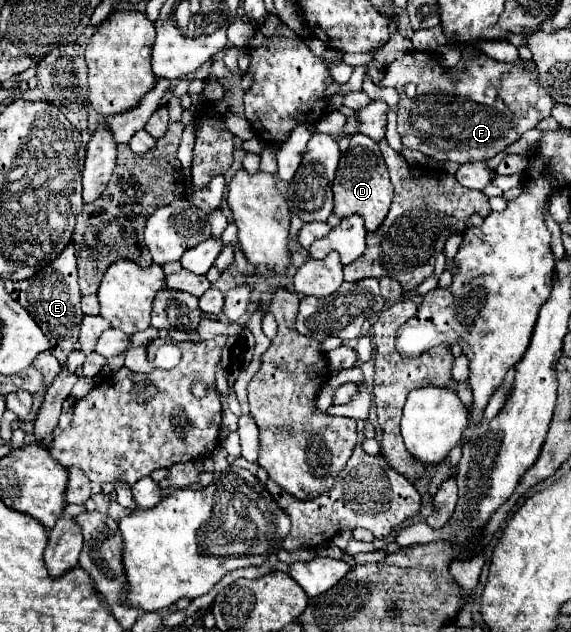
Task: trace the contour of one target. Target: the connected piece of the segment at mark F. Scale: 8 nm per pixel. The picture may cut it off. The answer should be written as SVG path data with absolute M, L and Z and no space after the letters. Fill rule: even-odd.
M463 48L461 60L455 68L445 66L429 52L411 50L385 68L385 78L381 84L391 86L401 94L397 132L403 140L403 146L411 150L419 150L425 156L431 156L439 162L453 160L459 164L467 164L467 162L481 162L493 158L495 154L503 152L509 144L517 142L525 130L535 128L539 120L547 118L555 104L553 98L547 94L547 90L539 84L539 72L535 60L519 60L513 64L505 64L485 56L477 48ZM409 82L417 84L415 98L409 98L405 94L405 84Z

